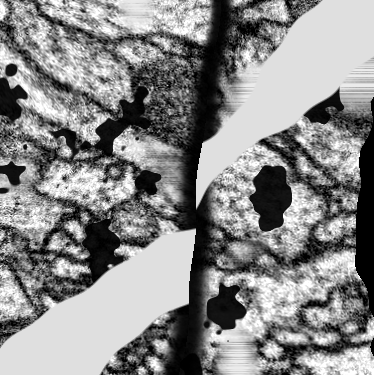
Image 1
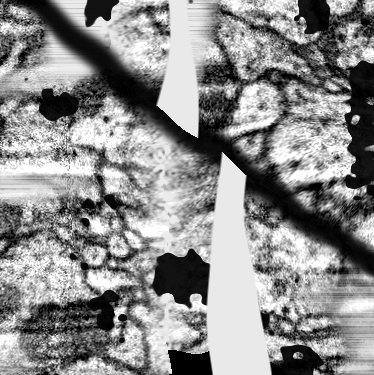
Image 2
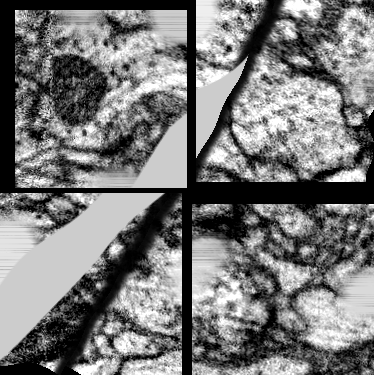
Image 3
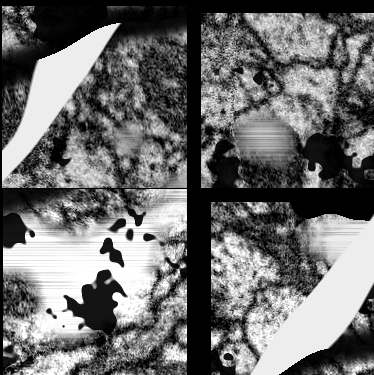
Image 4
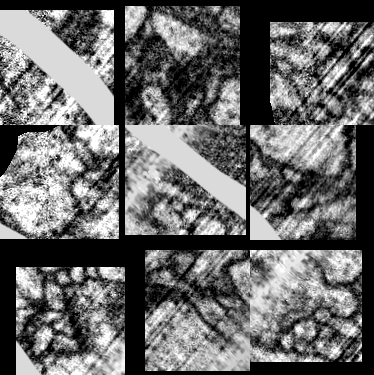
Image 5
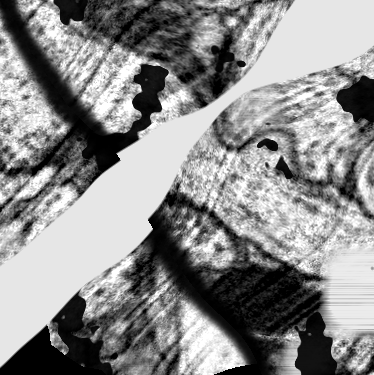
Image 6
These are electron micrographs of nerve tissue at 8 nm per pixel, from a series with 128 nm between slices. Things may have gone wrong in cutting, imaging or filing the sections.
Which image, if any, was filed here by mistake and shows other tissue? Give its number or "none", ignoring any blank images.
6

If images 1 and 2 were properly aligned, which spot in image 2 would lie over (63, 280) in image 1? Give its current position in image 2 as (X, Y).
(124, 264)

